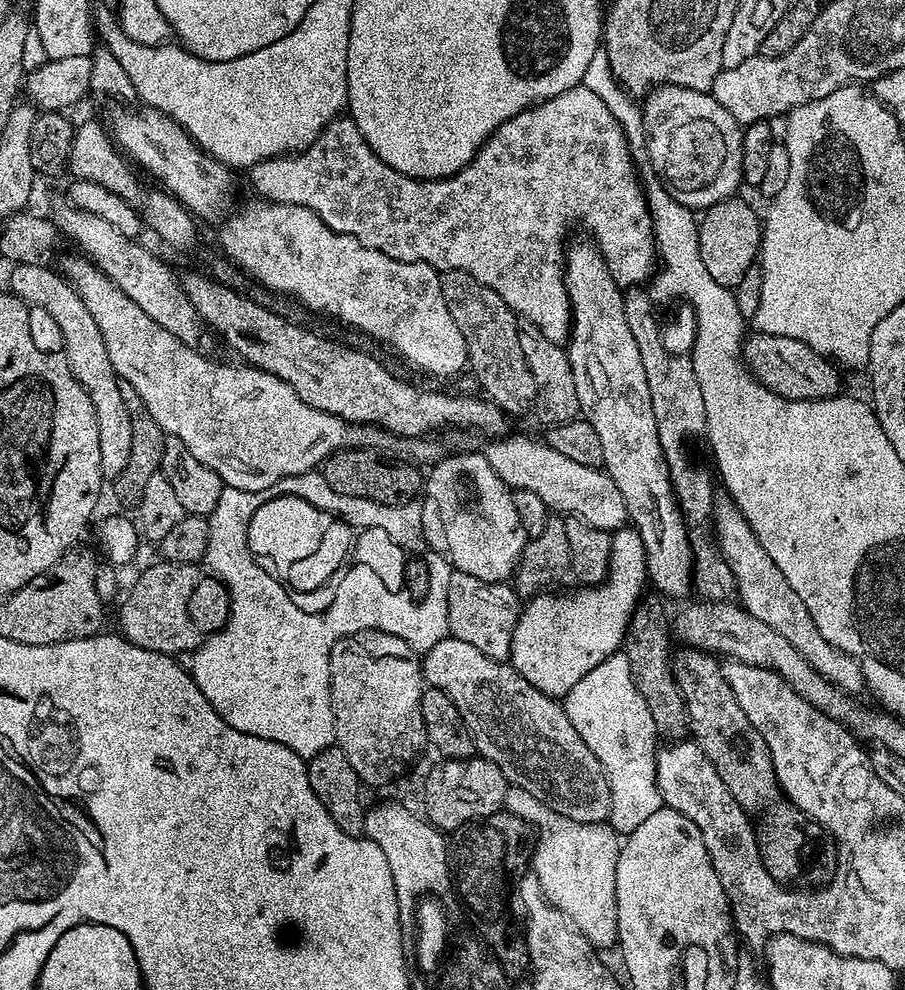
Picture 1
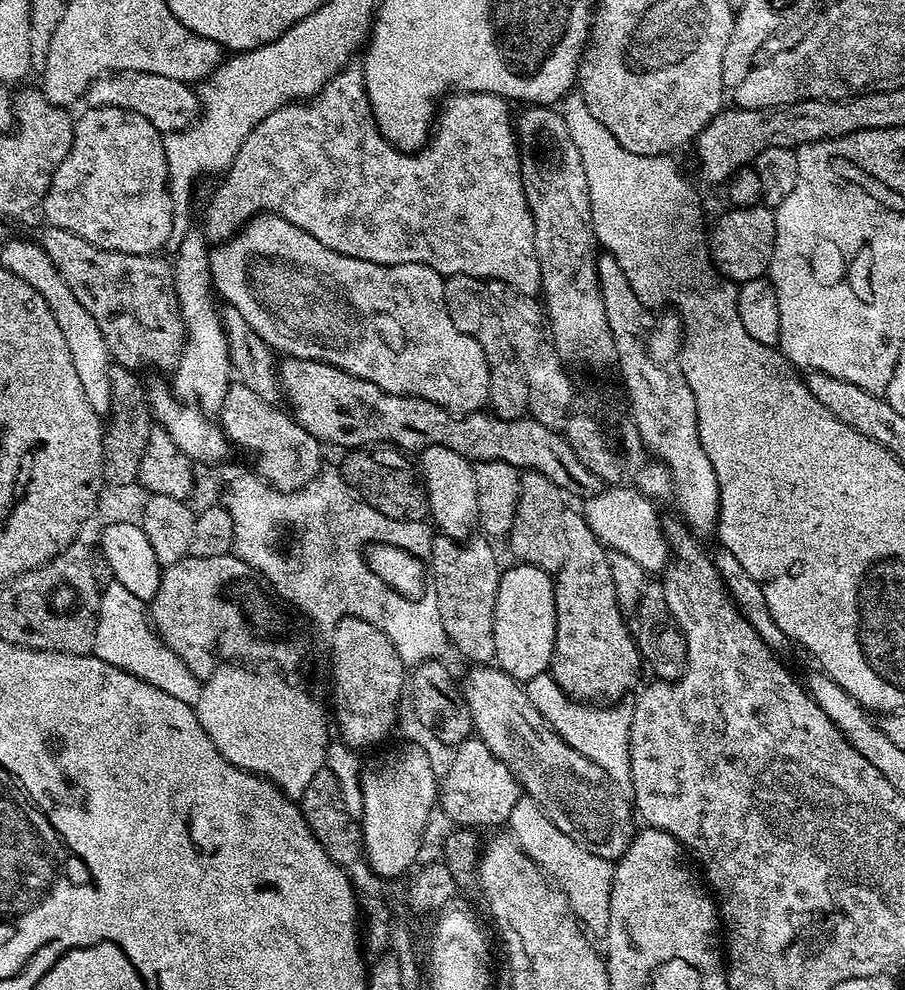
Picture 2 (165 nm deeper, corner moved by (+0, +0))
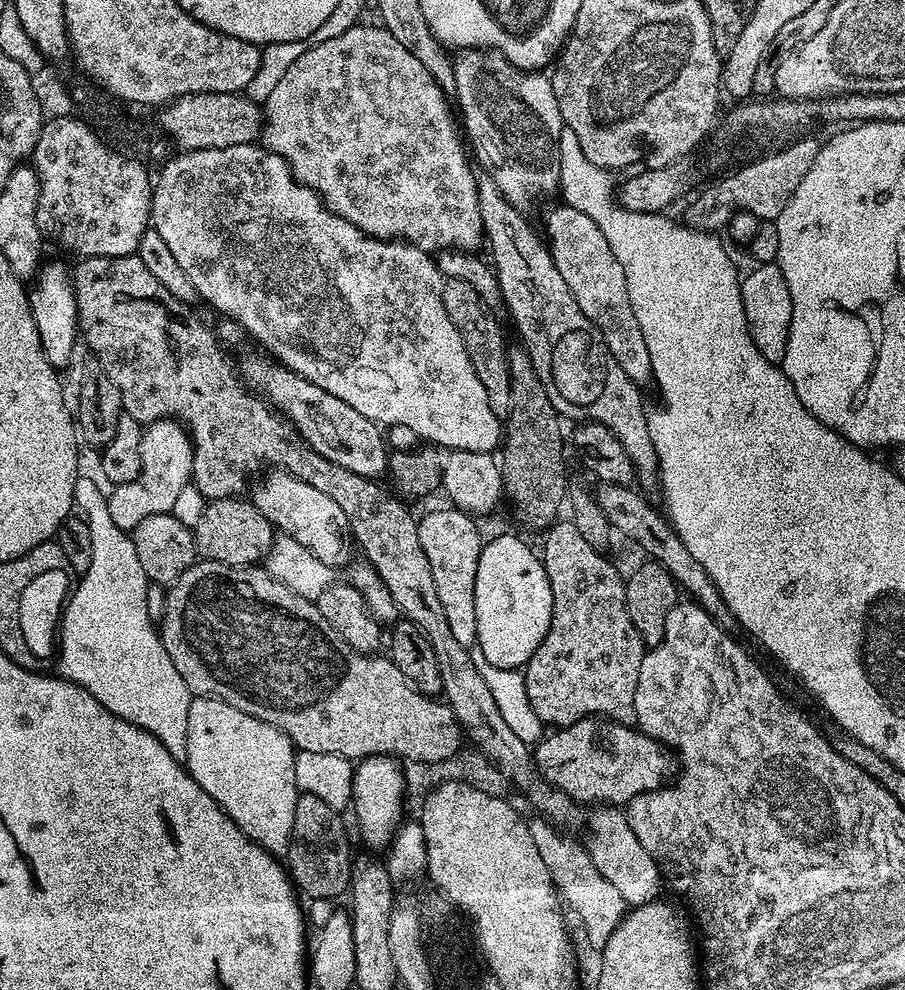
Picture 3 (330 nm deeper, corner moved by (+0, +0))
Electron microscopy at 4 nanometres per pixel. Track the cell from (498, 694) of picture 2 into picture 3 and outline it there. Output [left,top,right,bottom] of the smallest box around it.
[586,806,662,905]

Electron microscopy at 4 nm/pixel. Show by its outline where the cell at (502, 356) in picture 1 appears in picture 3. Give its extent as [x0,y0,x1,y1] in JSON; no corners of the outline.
[442,278,510,418]

